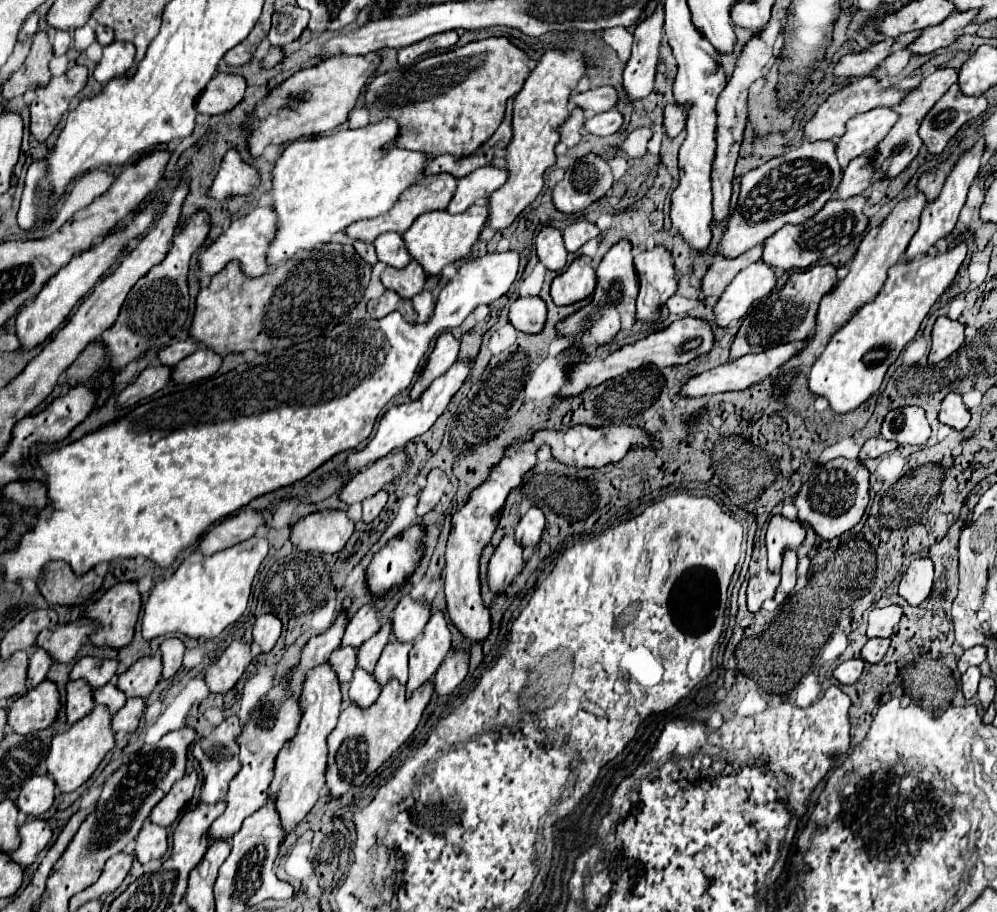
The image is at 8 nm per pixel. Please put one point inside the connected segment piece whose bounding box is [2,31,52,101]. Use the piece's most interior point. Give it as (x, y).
(35, 71)

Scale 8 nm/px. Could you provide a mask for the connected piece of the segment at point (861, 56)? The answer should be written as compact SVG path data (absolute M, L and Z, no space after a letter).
M910 31L910 33L902 33L898 37L892 39L884 39L876 45L872 45L870 49L862 51L862 53L854 53L854 55L844 55L840 59L840 63L834 67L834 75L844 75L844 77L864 77L870 75L874 69L878 69L878 65L894 51L906 49L922 31Z

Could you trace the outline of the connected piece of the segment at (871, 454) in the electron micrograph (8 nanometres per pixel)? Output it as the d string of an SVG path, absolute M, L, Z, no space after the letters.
M874 437L874 439L868 439L860 451L860 461L866 461L866 459L874 459L874 457L880 457L882 453L888 453L888 451L894 451L898 447L898 443L894 441L886 441L882 437Z

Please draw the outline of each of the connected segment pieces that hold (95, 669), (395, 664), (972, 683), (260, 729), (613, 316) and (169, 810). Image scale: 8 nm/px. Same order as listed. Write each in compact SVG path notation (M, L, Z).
M82 657L76 661L70 679L86 679L92 689L106 685L118 669L116 659L100 659L100 657Z
M388 643L376 663L374 677L384 687L390 679L398 679L402 685L408 679L408 651L410 643Z
M970 667L964 675L962 675L962 693L966 699L972 699L978 691L978 683L980 683L980 669L978 667Z
M274 685L268 691L270 699L262 697L260 707L254 711L252 719L248 721L248 725L242 729L242 735L238 737L242 769L230 781L228 795L226 795L226 811L212 823L212 827L208 831L210 841L218 841L218 839L230 841L234 837L234 833L240 829L242 821L246 817L250 817L254 811L258 811L262 807L262 803L266 803L266 799L268 799L268 785L272 779L274 759L276 759L278 751L282 749L282 743L286 743L286 739L290 739L290 735L294 735L294 729L298 727L298 719L302 713L302 711L298 711L296 699L288 699L288 701L274 699L278 691L280 691L280 687Z
M622 239L602 257L598 269L598 283L594 289L594 303L588 303L562 319L556 325L556 333L560 337L570 337L574 341L574 351L582 353L586 347L602 347L610 343L616 333L620 331L620 319L622 315L634 315L636 311L636 297L638 297L638 275L634 269L634 255L630 241Z
M192 771L188 773L182 781L178 781L164 797L162 803L158 803L154 807L154 811L150 813L152 823L158 823L162 827L170 827L174 823L174 819L182 813L182 809L188 805L188 801L194 795L194 787L198 781L198 773Z

